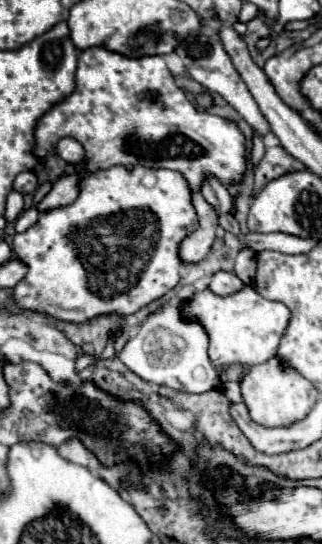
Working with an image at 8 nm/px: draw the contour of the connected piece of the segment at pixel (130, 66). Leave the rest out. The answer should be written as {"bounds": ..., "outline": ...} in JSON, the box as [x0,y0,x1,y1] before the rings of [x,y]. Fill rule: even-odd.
{"bounds":[34,47,246,211],"outline":[[[106,47],[80,51],[76,89],[36,123],[34,155],[40,161],[38,167],[46,163],[48,153],[54,151],[62,137],[80,141],[92,163],[84,159],[72,175],[58,179],[38,205],[40,211],[72,203],[78,195],[78,179],[92,167],[134,167],[134,163],[142,163],[144,167],[174,169],[186,175],[192,191],[200,191],[210,175],[220,183],[240,183],[246,173],[246,139],[238,125],[208,111],[198,111],[176,85],[162,55],[132,59]]]}

